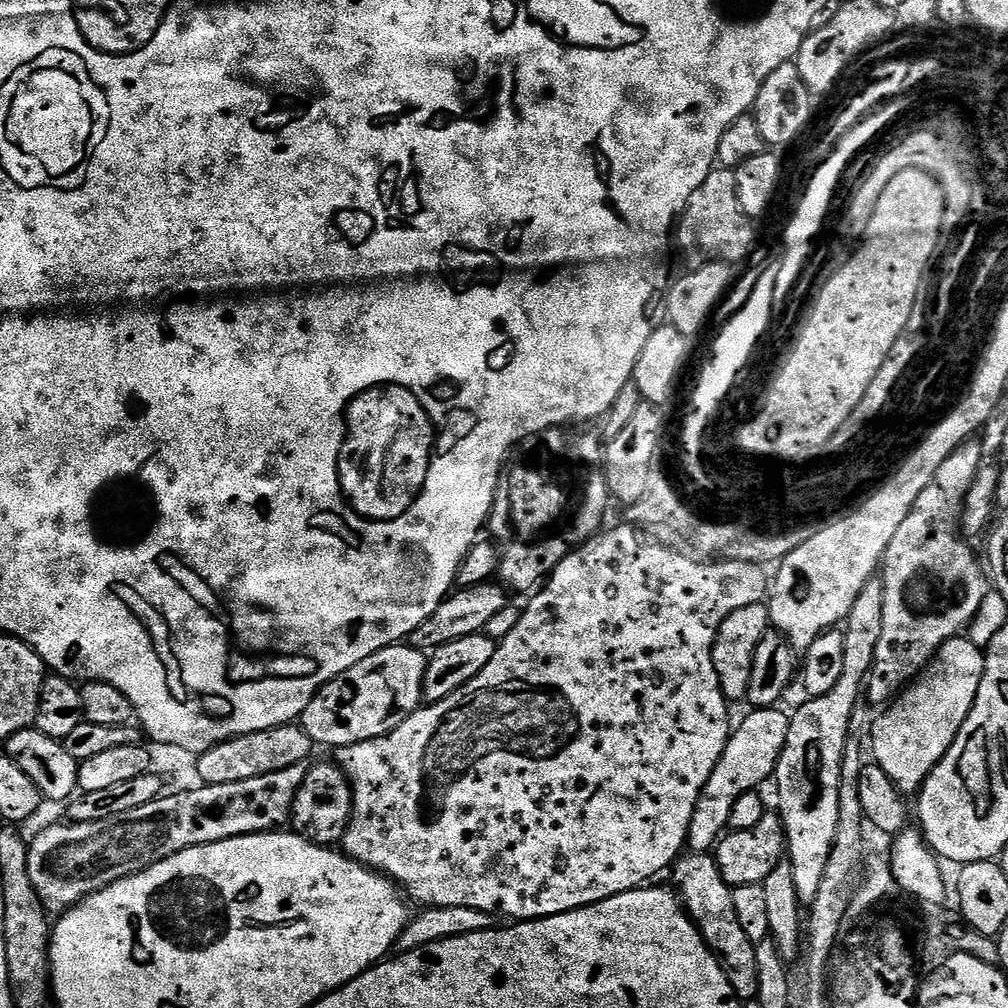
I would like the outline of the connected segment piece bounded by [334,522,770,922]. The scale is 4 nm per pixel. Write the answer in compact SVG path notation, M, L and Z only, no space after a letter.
M623 522L617 528L601 531L599 534L581 544L579 548L571 551L565 556L564 561L553 570L552 575L547 577L543 585L544 592L537 591L531 597L532 601L520 613L518 626L510 630L510 634L505 640L499 641L494 658L486 662L486 666L466 686L454 690L444 700L437 704L428 704L421 706L402 726L398 726L388 736L379 736L366 742L351 744L349 748L337 748L334 752L335 763L343 768L348 776L348 781L352 784L352 821L348 823L348 829L342 841L342 851L344 855L359 864L365 864L373 872L381 873L395 882L406 893L407 899L413 905L420 904L424 908L450 908L452 906L466 906L470 910L482 910L490 914L493 918L505 916L505 921L519 922L522 920L541 920L543 916L557 916L563 912L573 912L579 908L585 908L591 904L602 902L606 898L614 898L623 892L629 892L635 888L647 885L651 876L659 874L663 868L671 869L675 865L678 857L685 851L688 843L688 831L690 830L690 818L694 814L694 806L700 797L700 791L706 786L714 766L718 766L718 758L728 745L730 735L730 723L728 724L728 708L730 702L722 694L720 689L720 679L714 670L714 658L712 657L712 647L716 641L718 630L722 622L734 610L742 610L742 606L754 606L755 604L765 603L766 597L770 592L770 576L768 576L763 567L750 562L730 562L729 560L712 560L705 562L700 558L693 558L687 551L679 552L676 548L671 548L668 544L663 544L660 540L655 540L651 531L645 530L639 526L633 526L631 523Z

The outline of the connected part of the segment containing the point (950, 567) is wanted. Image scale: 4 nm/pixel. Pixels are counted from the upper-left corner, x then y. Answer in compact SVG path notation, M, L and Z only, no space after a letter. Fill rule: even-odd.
M979 439L959 444L954 454L938 466L934 482L922 490L914 510L898 526L898 534L890 538L882 561L882 638L866 681L866 697L872 706L891 704L927 668L947 640L967 633L982 598L990 590L989 577L960 530L964 499L981 463ZM959 584L964 591L961 596L944 596Z

